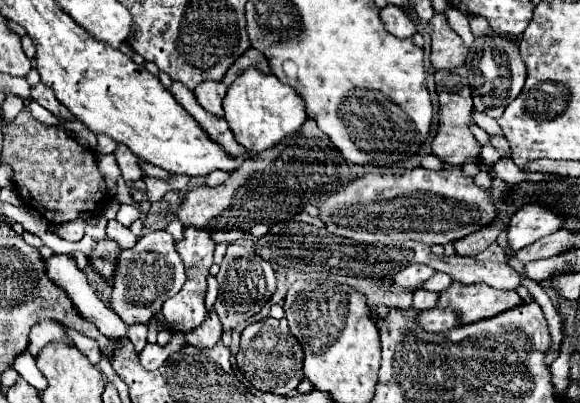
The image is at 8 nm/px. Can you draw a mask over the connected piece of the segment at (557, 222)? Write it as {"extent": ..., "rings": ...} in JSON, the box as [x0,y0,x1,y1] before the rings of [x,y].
{"extent":[508,203,564,251],"rings":[[[528,203],[522,209],[518,209],[518,213],[510,221],[510,229],[508,229],[510,249],[520,251],[530,243],[562,229],[562,225],[564,219],[558,213],[554,213],[550,207]]]}

